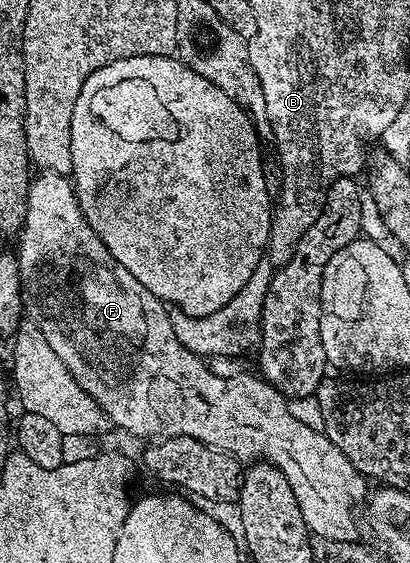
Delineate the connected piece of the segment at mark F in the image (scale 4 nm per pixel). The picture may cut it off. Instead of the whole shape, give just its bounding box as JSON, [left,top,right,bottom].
[17,170,368,542]

